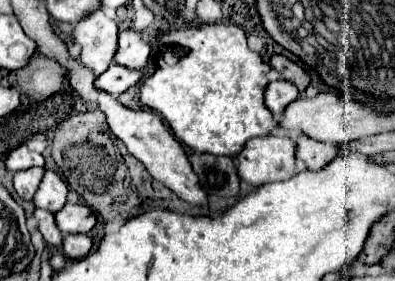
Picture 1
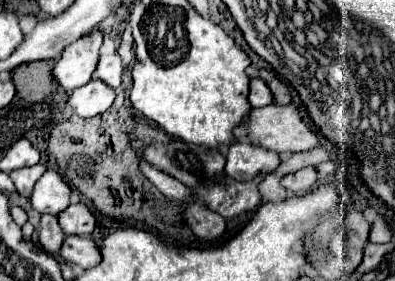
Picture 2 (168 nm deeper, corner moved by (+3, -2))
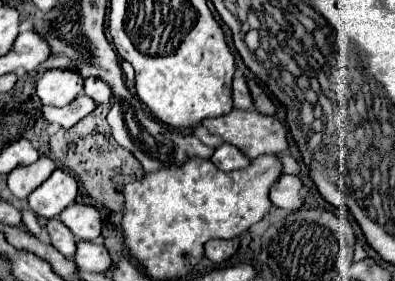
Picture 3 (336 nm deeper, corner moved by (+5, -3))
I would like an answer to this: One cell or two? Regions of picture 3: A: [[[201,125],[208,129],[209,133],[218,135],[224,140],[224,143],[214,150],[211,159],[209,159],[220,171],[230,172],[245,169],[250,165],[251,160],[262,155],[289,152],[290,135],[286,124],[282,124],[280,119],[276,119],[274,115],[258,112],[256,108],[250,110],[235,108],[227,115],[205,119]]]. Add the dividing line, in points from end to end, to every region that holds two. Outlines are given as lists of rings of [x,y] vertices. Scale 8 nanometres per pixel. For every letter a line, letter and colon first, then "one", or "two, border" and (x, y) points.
A: two, border (224, 142), (229, 142), (251, 159)

